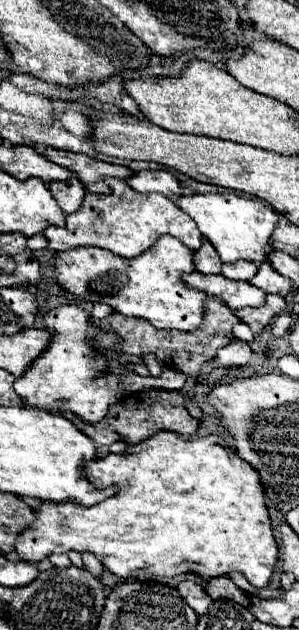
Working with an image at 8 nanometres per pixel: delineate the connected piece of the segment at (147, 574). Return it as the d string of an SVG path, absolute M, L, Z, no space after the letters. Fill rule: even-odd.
M161 430L137 446L129 446L123 454L109 454L87 462L85 472L89 482L99 488L115 484L119 486L119 492L91 508L83 508L75 502L43 502L41 508L37 508L37 522L19 534L17 554L27 562L39 562L53 552L91 550L113 574L121 578L137 576L139 580L183 572L195 572L203 578L211 578L227 576L237 570L243 572L253 586L265 588L279 560L279 548L267 510L267 494L263 490L263 482L259 482L259 474L255 474L255 468L247 466L233 448L219 444L221 440L223 438L217 434L187 440L171 430Z

